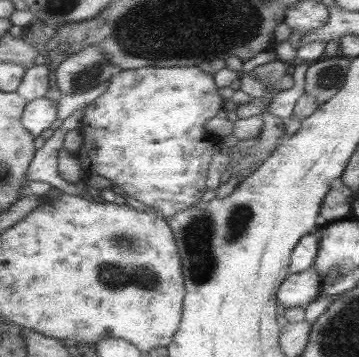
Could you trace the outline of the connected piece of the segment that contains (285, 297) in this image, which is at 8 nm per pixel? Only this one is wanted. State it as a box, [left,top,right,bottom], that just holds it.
[275,269,319,309]

